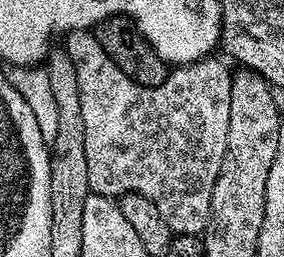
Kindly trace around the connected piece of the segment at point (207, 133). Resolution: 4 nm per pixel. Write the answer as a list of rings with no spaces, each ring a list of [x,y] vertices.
[[[73,31],[67,34],[66,50],[78,73],[81,95],[87,174],[91,192],[119,199],[126,193],[137,193],[150,199],[173,234],[196,237],[203,234],[212,214],[212,192],[226,155],[226,139],[230,131],[230,99],[233,70],[228,70],[216,55],[203,57],[189,65],[173,68],[162,87],[142,87],[126,75],[106,55],[95,32]]]

